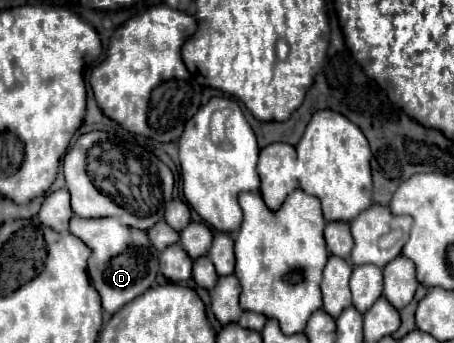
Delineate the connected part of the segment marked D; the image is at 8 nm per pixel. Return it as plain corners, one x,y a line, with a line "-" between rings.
72,217
70,233
92,249
92,257
88,259
88,275
102,299
102,309
106,313
110,315
116,313
128,301
136,299
140,293
152,287
158,275
158,251
154,249
144,231
130,229
122,225
116,217
104,217
104,219

